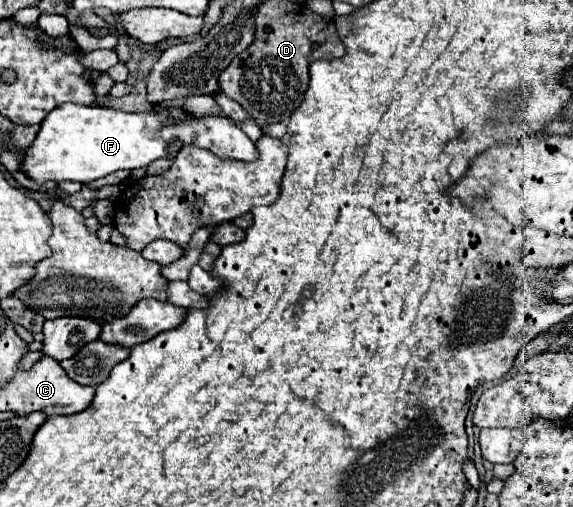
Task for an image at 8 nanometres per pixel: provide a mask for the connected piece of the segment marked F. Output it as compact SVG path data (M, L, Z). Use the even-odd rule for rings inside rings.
M63 103L59 107L55 107L43 121L41 121L41 129L37 131L37 137L33 141L31 147L27 147L27 153L23 153L23 165L21 171L37 181L39 185L53 181L53 183L61 183L61 181L77 181L77 183L91 183L99 177L105 177L109 173L115 173L119 169L139 169L139 167L147 167L149 163L153 163L155 159L167 157L167 143L173 139L183 141L185 145L193 143L199 145L203 149L209 149L211 153L215 153L219 159L223 161L253 161L257 159L257 149L253 145L253 141L249 141L249 137L245 137L245 133L241 131L241 127L237 123L233 123L231 119L221 119L221 117L201 117L195 119L193 115L187 115L183 109L165 109L165 111L157 111L159 107L153 107L151 113L125 113L121 109L113 109L113 107L87 107L87 105L77 105L77 103Z

